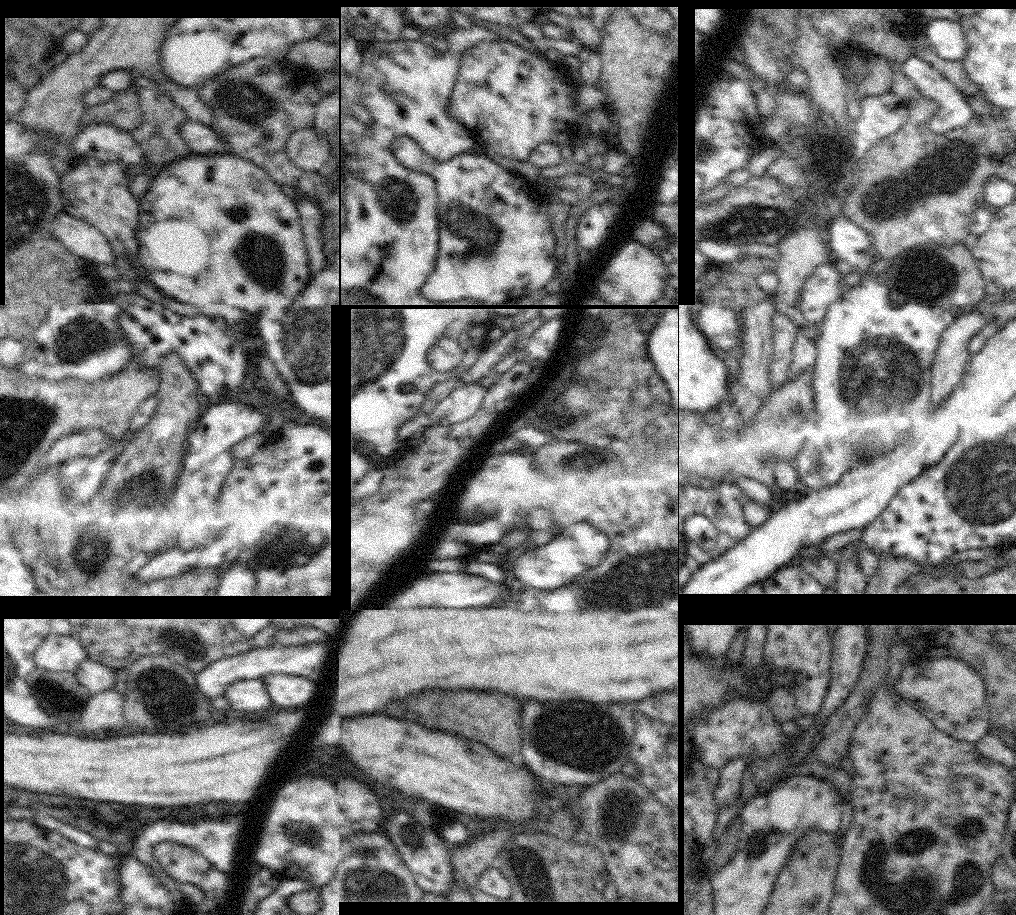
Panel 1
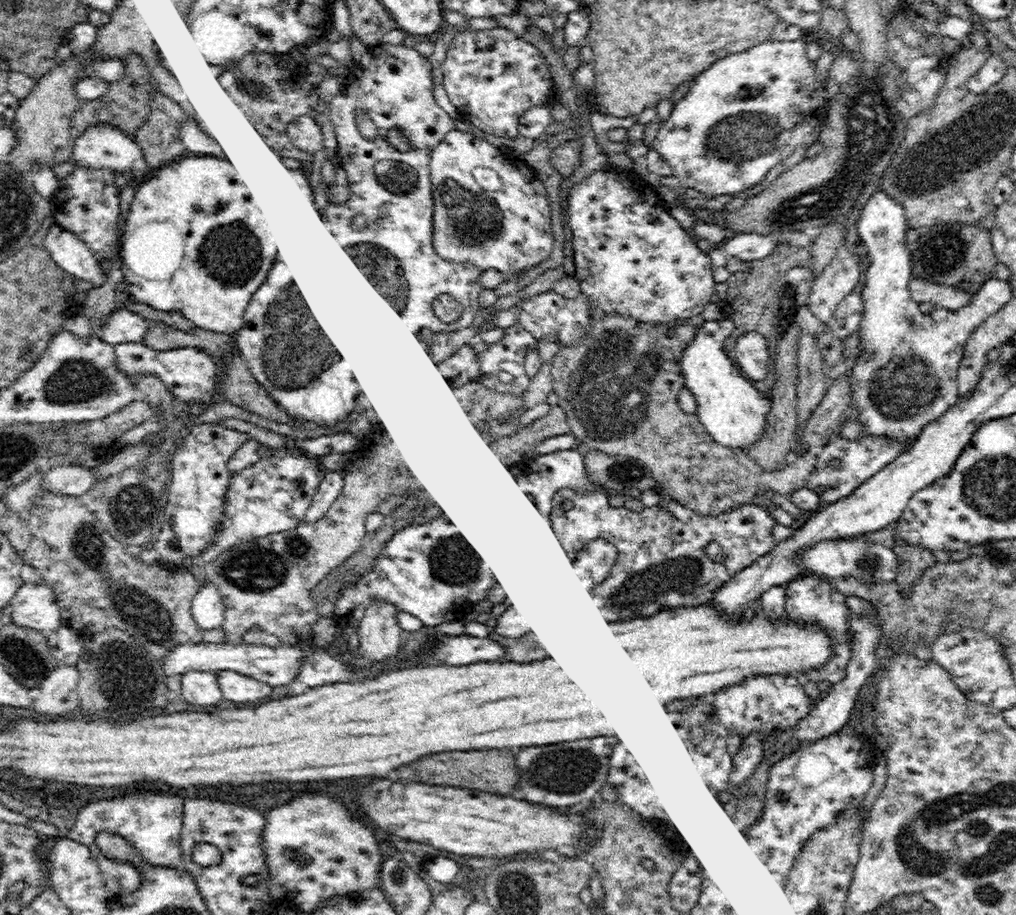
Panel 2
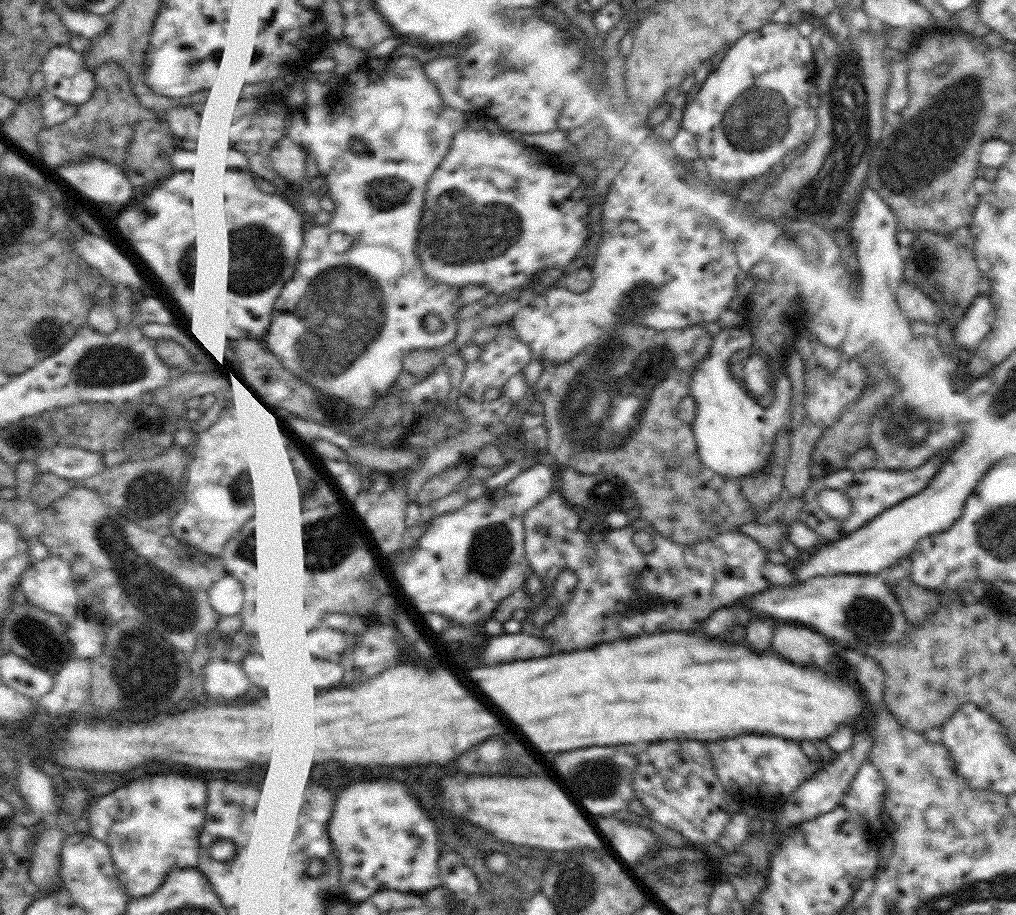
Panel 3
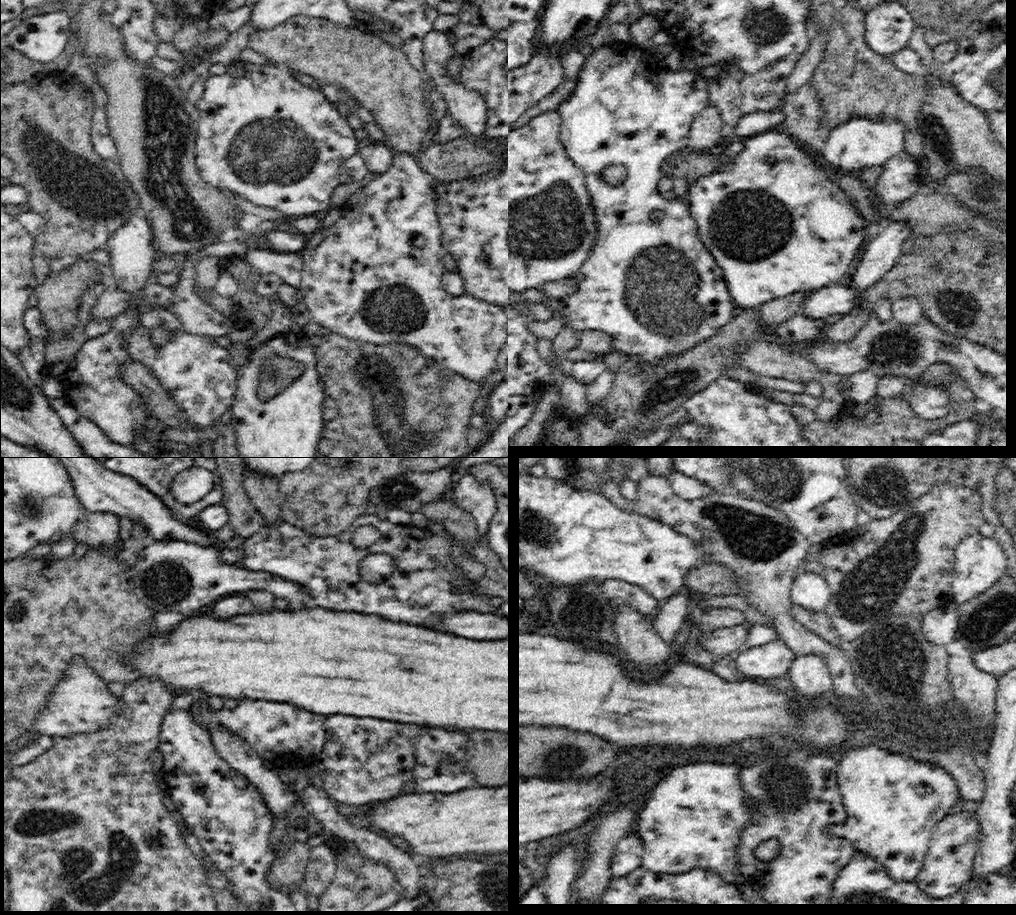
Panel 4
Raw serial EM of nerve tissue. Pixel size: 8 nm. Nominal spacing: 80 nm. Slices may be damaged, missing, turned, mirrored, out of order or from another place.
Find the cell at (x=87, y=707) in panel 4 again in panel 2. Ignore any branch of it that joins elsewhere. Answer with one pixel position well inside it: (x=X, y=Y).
(x=978, y=664)

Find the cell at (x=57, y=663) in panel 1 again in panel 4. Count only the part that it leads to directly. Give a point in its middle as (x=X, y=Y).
(x=979, y=561)

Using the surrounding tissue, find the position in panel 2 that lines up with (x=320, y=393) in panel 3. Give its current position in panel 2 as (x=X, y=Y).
(x=286, y=399)

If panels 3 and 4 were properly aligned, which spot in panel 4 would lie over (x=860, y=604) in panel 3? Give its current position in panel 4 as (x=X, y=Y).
(x=174, y=570)

